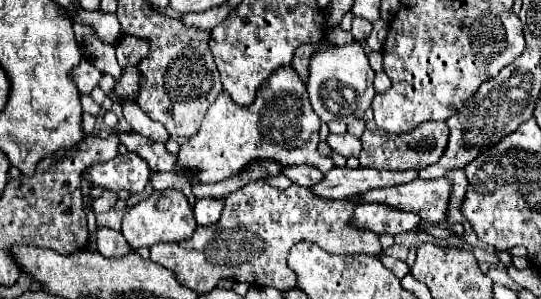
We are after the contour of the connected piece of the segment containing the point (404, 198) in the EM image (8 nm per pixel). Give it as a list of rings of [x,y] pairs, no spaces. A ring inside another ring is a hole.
[[[445,177],[431,179],[431,181],[415,179],[411,183],[397,185],[397,187],[369,189],[365,193],[349,197],[349,201],[355,205],[381,203],[401,211],[413,211],[423,221],[431,225],[439,225],[445,221],[449,191],[451,191],[451,181]]]

